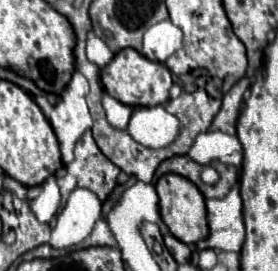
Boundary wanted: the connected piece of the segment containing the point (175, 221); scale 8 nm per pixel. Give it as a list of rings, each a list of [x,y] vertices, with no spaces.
[[[164,174],[156,182],[156,192],[160,198],[160,216],[168,230],[182,240],[184,244],[196,244],[198,240],[204,240],[208,236],[208,222],[206,222],[206,206],[204,196],[200,190],[184,176],[180,174]]]

